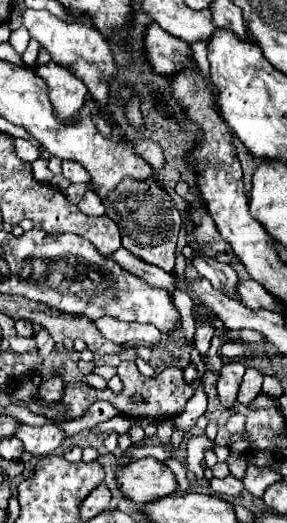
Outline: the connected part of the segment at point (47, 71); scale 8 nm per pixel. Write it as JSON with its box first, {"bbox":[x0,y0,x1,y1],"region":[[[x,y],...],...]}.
{"bbox":[37,62,85,122],"region":[[[55,62],[39,66],[37,76],[41,76],[49,88],[55,118],[59,118],[61,122],[73,120],[85,104],[85,84],[79,82],[79,78],[73,72]]]}

